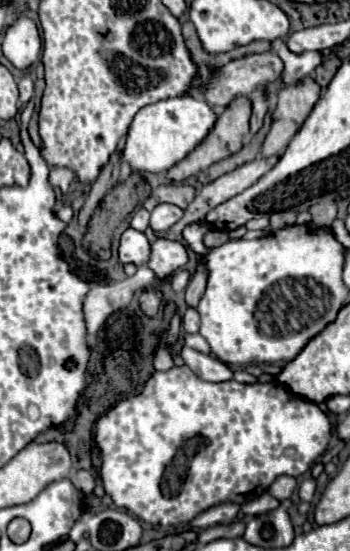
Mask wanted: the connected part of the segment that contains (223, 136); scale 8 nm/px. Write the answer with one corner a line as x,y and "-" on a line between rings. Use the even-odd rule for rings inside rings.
236,97
218,117
216,125
212,127
212,131
208,133
208,137
192,151
188,153
182,161
178,161
178,165
174,165
168,171
168,179
170,181
184,181
186,177
198,175
200,171
208,169
212,163
218,163
234,153
238,153
238,149
242,149
242,141
244,141
244,133
248,133
248,121
250,121
250,101
246,97

